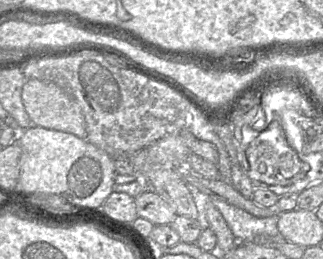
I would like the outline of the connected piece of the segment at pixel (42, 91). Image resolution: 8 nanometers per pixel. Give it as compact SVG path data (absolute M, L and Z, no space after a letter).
M38 79L26 80L22 88L22 103L32 125L86 139L86 123L79 105L56 84Z

